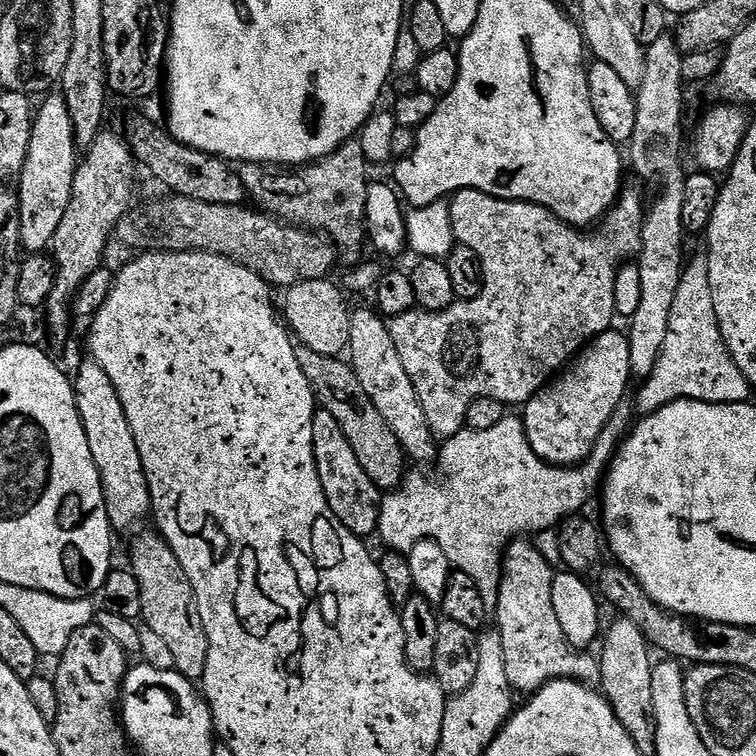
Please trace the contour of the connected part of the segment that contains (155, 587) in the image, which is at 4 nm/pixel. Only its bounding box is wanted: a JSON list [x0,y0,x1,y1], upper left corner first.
[130,531,208,681]

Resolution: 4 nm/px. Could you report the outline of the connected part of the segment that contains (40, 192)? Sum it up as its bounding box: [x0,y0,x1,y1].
[18,94,78,254]

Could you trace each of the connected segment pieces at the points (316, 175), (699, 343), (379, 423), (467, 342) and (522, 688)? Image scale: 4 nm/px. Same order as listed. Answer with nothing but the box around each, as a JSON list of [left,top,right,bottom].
[[240,139,370,265],[636,259,753,414],[296,346,406,492],[388,187,646,441],[494,538,600,694]]

